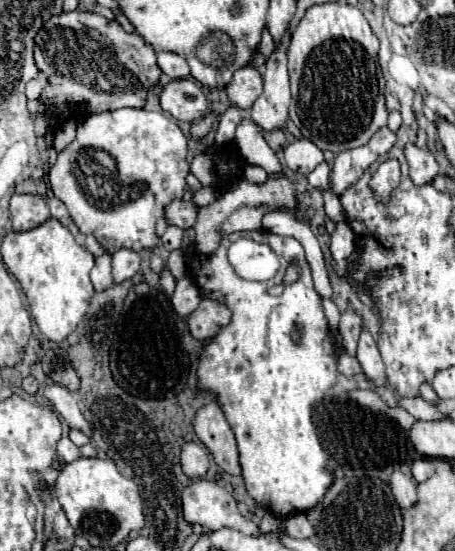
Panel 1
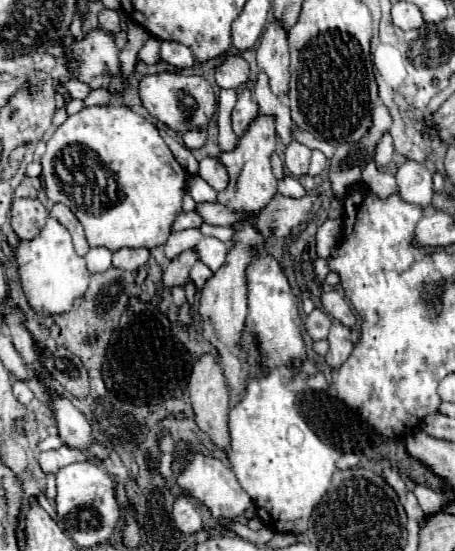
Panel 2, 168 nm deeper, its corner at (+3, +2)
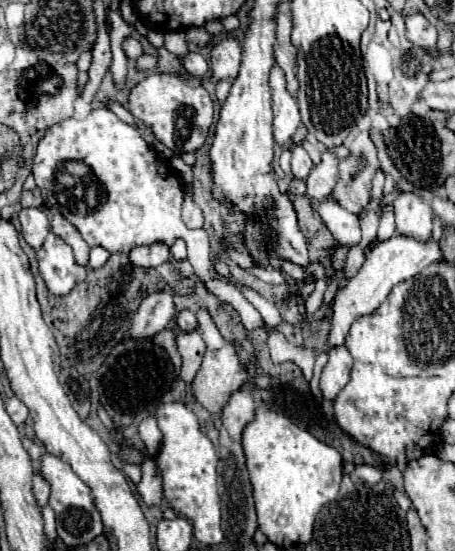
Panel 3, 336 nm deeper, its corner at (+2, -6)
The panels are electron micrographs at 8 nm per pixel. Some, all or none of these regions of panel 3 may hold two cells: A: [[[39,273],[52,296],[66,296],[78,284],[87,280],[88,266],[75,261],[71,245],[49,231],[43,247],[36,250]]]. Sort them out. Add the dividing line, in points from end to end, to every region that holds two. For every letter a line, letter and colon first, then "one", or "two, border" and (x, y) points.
A: one

